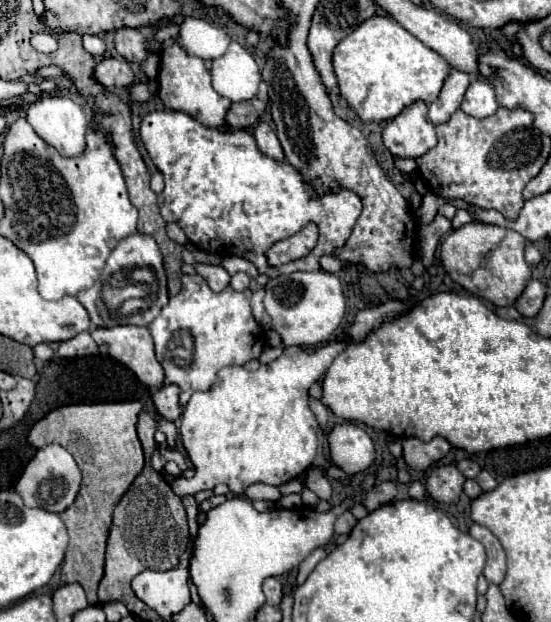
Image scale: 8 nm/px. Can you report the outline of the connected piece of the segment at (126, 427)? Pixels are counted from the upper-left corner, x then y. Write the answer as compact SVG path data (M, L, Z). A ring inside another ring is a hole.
M139 400L61 406L41 418L27 436L27 440L35 448L43 448L47 444L61 444L71 452L83 472L83 482L75 504L59 514L69 532L69 546L61 568L61 580L65 584L81 584L89 604L99 602L97 586L103 578L105 542L111 528L113 508L143 468L143 450L135 432L139 412Z

